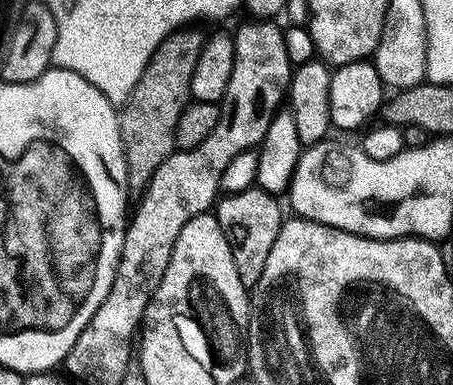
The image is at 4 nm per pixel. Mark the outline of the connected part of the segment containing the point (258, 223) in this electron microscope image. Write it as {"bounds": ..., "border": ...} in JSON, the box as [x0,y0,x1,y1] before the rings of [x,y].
{"bounds":[215,186,283,290],"border":[[[255,186],[243,194],[218,199],[215,205],[217,221],[220,222],[222,228],[227,230],[229,245],[233,247],[235,270],[239,270],[239,282],[243,282],[243,286],[250,290],[259,286],[259,280],[263,278],[263,270],[267,270],[267,260],[271,258],[271,250],[275,250],[275,242],[279,242],[283,217],[281,217],[280,206],[273,200],[276,199],[270,193]]]}

